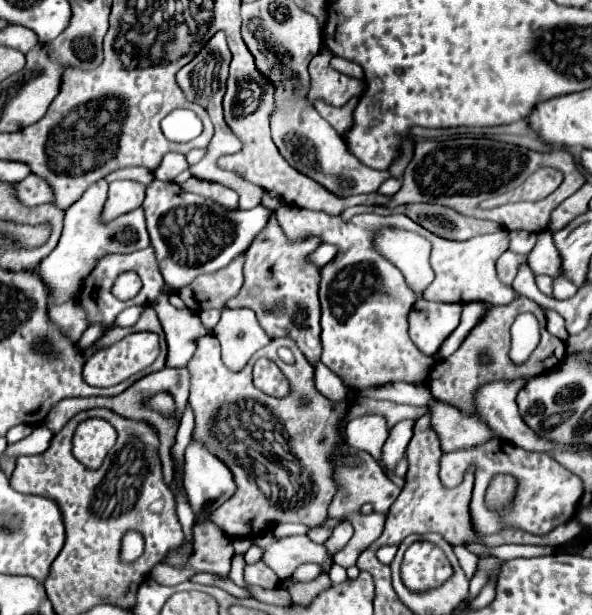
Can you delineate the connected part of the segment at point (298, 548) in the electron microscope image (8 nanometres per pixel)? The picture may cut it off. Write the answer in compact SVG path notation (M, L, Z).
M272 532L260 534L256 544L266 544L266 554L274 554L274 572L278 578L288 578L300 564L314 562L322 566L322 574L328 574L332 568L332 558L328 556L326 546L312 544L306 536L288 536L282 540L274 540Z

